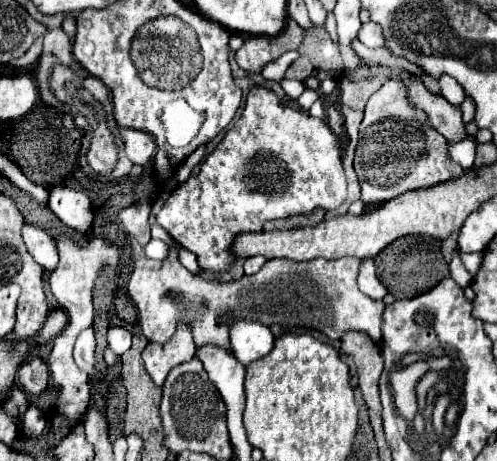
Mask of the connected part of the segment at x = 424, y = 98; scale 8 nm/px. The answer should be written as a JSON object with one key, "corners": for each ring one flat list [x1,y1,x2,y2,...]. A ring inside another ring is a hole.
{"corners":[[412,76,410,80,400,78,400,82,408,88,410,104,422,108,428,114,430,124,449,142,458,142,468,135,462,124,460,106,454,106,446,98,428,92,422,82,412,82]]}

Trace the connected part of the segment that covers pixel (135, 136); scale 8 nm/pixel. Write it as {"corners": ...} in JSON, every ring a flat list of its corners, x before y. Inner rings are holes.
{"corners":[[122,128,120,136,124,140,124,150,126,156,134,162,134,164,146,164,156,150,156,142,148,132,142,130,130,130,130,128]]}

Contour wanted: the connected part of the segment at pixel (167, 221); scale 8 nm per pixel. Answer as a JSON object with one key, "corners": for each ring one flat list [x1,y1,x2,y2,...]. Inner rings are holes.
{"corners":[[250,88,246,106,238,122,224,134,220,144,200,166,200,172,178,184,156,214,160,224,176,244,196,254,198,264,206,272,228,272,240,256,234,252,234,240,242,232,260,232,264,224,276,218,312,214,322,208,334,212,346,200,346,176,342,168,342,152,338,136,326,120,312,118,306,112,282,106,268,88]]}

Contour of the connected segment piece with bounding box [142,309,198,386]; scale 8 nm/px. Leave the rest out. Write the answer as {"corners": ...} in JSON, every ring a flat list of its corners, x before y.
{"corners":[[183,309,176,326,176,334,166,344,148,342,144,348,144,366,152,376,156,386,162,386,170,370,182,362,190,362,196,354,196,344,192,337,192,325,197,321,197,313,192,309]]}

